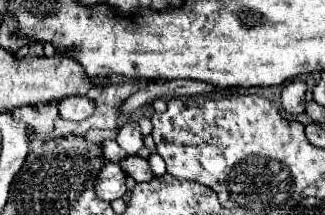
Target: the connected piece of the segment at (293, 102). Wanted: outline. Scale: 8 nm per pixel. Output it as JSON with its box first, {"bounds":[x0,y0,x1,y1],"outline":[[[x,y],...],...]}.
{"bounds":[282,79,308,115],"outline":[[[292,79],[284,85],[282,89],[282,107],[290,115],[300,115],[304,113],[304,93],[308,85],[302,79]]]}

